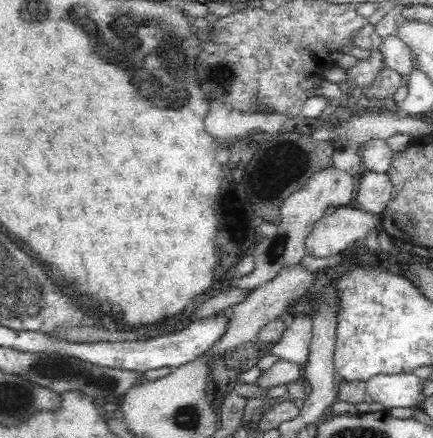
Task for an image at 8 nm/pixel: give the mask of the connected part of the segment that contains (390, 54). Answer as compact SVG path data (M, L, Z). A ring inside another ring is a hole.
M391 35L384 39L379 46L386 67L402 76L410 75L417 67L414 53L398 35Z

